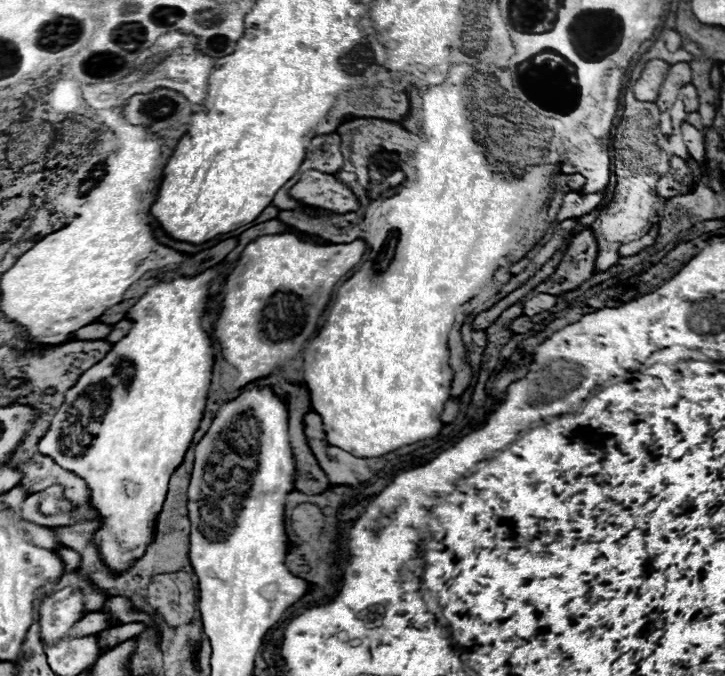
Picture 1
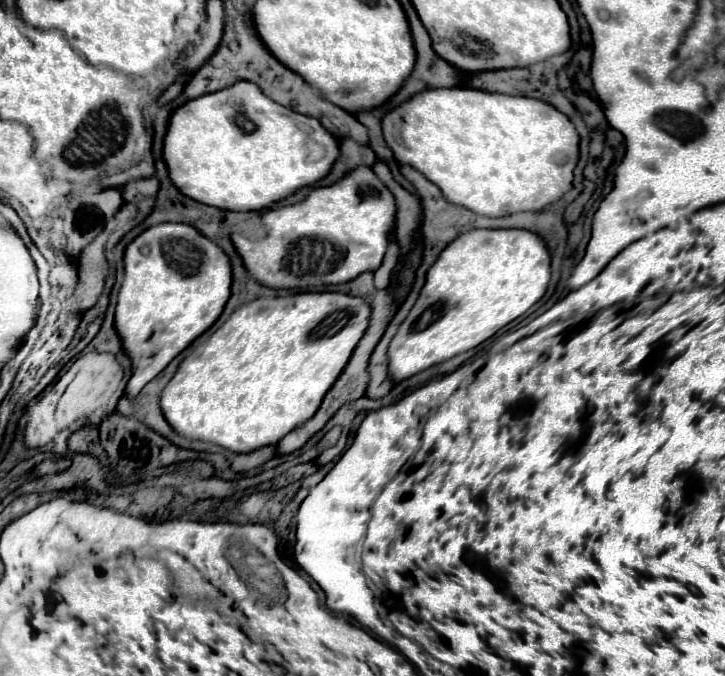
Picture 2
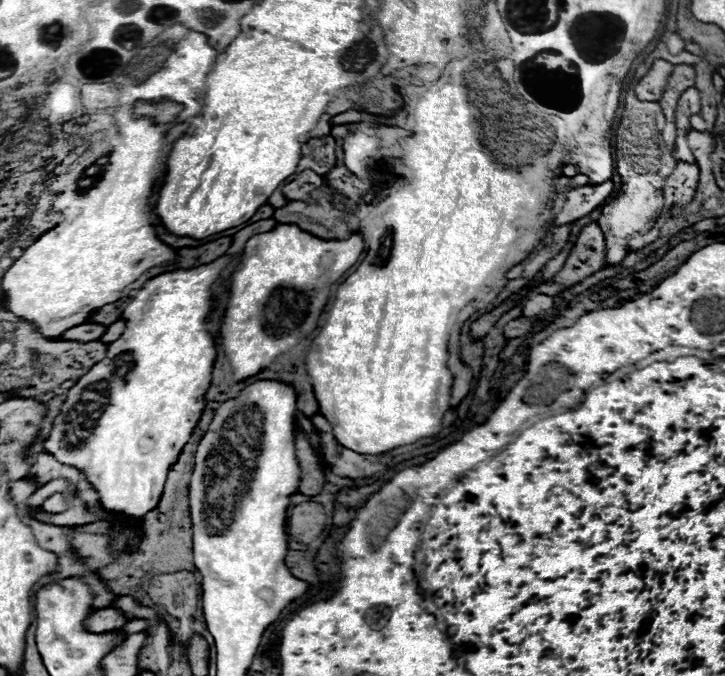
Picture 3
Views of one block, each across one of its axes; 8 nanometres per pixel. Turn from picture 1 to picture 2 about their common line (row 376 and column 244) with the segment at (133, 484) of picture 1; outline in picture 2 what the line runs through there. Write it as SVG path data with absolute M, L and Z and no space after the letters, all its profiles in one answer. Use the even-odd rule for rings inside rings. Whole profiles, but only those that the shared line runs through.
M248 80L234 82L228 88L222 88L218 92L210 92L206 96L198 96L194 100L188 100L186 104L182 104L172 114L170 124L168 124L168 132L166 132L166 140L164 140L164 158L166 158L168 168L170 168L170 178L174 180L174 184L178 184L180 192L184 192L186 196L190 196L190 198L194 198L194 200L198 200L202 204L210 204L210 206L216 206L216 208L222 208L222 210L234 210L234 212L240 212L240 210L262 210L262 208L270 206L272 202L292 194L294 190L318 182L318 178L324 178L328 174L328 170L332 168L332 164L338 158L338 154L340 154L340 142L316 118L298 114L292 108L284 108L282 104L276 104L274 100L270 100L258 88L258 84L248 82Z

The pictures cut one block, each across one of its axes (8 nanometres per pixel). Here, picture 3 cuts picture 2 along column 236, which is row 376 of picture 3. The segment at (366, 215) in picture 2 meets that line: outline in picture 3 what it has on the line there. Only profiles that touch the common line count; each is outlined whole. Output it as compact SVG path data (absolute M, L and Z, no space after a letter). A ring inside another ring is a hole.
M278 224L272 232L256 234L246 242L240 264L230 278L228 304L220 326L222 348L234 368L234 380L246 380L270 368L270 364L280 354L290 352L296 344L300 344L300 340L306 340L316 330L318 316L322 314L330 296L330 286L338 282L338 278L358 262L362 250L364 240L358 234L350 236L348 240L322 240L300 230L294 224ZM278 292L294 292L296 296L284 298L284 294L278 296Z

